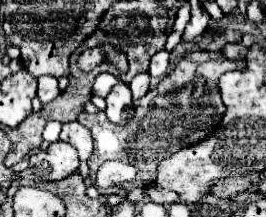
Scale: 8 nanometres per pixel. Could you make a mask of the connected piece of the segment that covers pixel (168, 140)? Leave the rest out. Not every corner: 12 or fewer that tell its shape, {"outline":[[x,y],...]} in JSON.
{"outline":[[191,52],[173,92],[133,100],[135,116],[83,112],[95,152],[155,182],[165,156],[205,140],[225,114],[219,76],[243,58]]}

